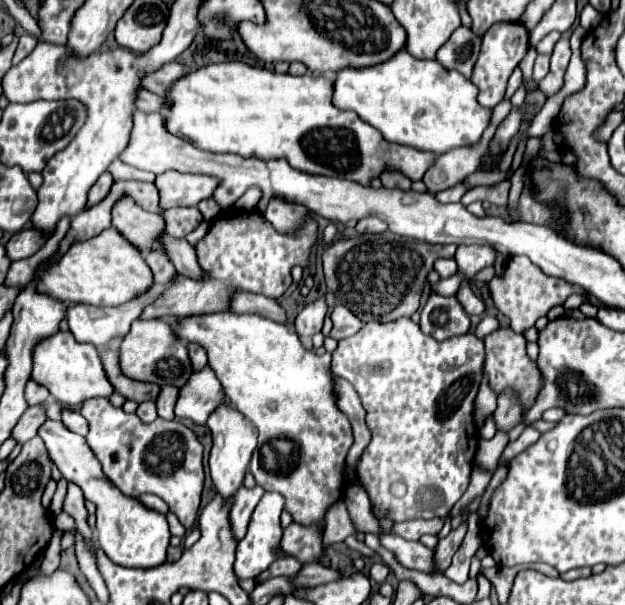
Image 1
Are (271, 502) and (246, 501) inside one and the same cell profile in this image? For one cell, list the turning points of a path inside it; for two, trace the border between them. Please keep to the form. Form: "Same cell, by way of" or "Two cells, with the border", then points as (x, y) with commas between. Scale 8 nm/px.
Two cells, with the border (238, 542), (246, 536), (252, 513), (265, 492)

